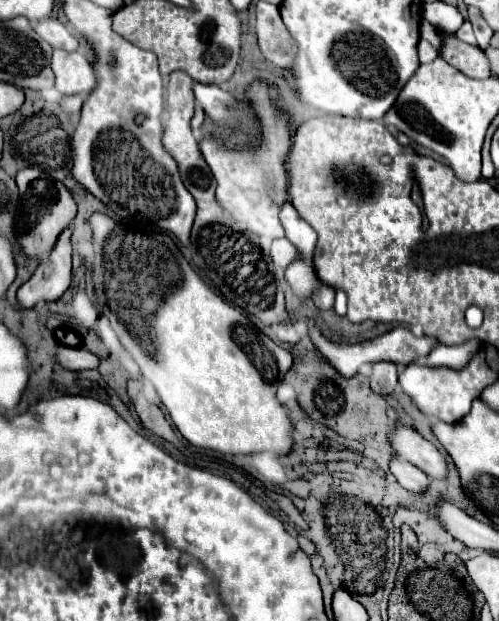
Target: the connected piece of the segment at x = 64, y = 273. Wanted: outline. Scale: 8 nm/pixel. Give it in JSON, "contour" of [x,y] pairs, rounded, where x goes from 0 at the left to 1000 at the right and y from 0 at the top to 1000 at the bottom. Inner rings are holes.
{"contour":[[[130,369],[106,404],[86,417],[66,446],[42,459],[34,481],[46,494],[62,498],[74,485],[114,485],[142,459],[142,369]]]}

